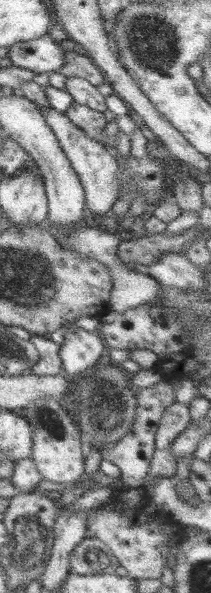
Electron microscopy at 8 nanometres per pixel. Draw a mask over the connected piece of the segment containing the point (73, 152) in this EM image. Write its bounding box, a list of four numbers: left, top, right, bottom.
[37,105,119,221]

